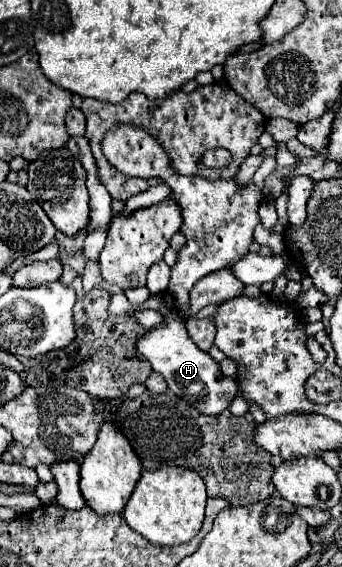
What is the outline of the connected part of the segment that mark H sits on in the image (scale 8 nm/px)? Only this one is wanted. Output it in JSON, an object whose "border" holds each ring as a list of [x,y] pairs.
{"border":[[[167,312],[165,322],[157,328],[151,328],[149,334],[141,338],[141,342],[137,342],[137,352],[145,360],[149,360],[153,370],[167,380],[169,390],[173,390],[179,398],[185,398],[205,416],[219,416],[223,410],[229,408],[239,392],[237,382],[221,372],[219,362],[215,362],[207,352],[197,348],[197,344],[185,334],[181,316],[175,312]]]}

